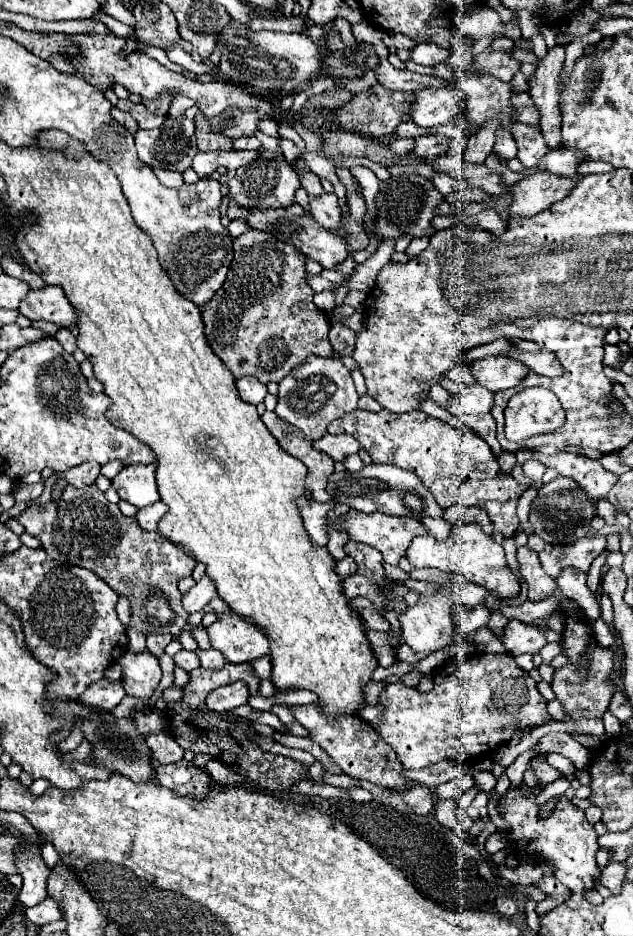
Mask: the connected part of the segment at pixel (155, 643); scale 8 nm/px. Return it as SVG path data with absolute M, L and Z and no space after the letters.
M150 633L150 635L146 635L146 647L148 647L148 651L150 651L154 657L160 657L160 655L164 655L164 649L166 649L166 645L168 645L172 639L174 639L172 635Z

